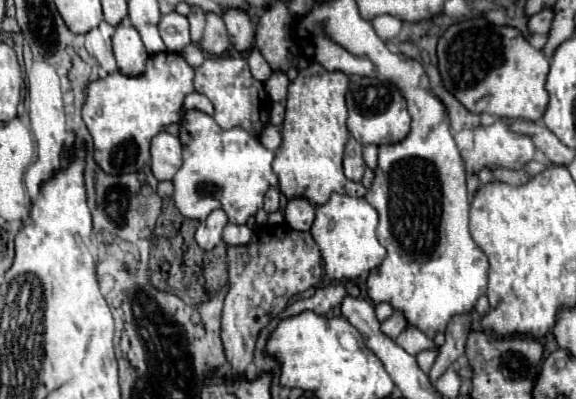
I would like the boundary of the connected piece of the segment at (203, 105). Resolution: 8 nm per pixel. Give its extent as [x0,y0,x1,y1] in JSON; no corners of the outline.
[184,91,214,115]

